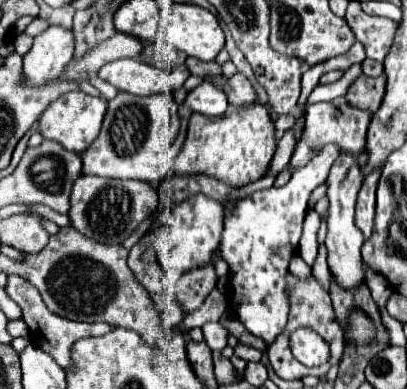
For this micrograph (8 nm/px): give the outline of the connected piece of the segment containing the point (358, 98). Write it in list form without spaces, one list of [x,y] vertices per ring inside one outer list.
[[[358,75],[352,85],[346,91],[346,99],[348,103],[352,103],[352,107],[360,107],[364,111],[374,113],[384,97],[384,87],[386,87],[386,77],[366,77],[366,75]]]

